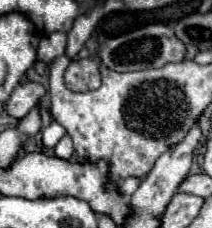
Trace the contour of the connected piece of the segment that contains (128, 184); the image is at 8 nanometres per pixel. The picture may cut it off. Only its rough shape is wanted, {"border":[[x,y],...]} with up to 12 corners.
{"border":[[128,177],[120,183],[120,193],[130,199],[142,179]]}

